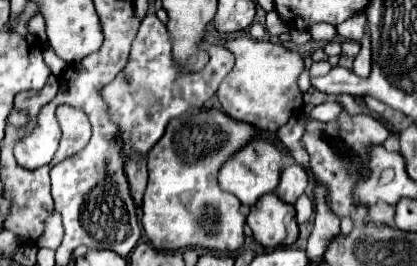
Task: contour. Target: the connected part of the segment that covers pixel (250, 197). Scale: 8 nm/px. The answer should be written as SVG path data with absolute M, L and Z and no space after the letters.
M255 138L251 140L243 150L239 150L229 162L223 164L223 168L219 170L219 186L225 192L235 194L245 206L253 206L261 196L271 194L277 184L279 184L279 176L283 170L283 154L279 152L279 148L263 138Z

